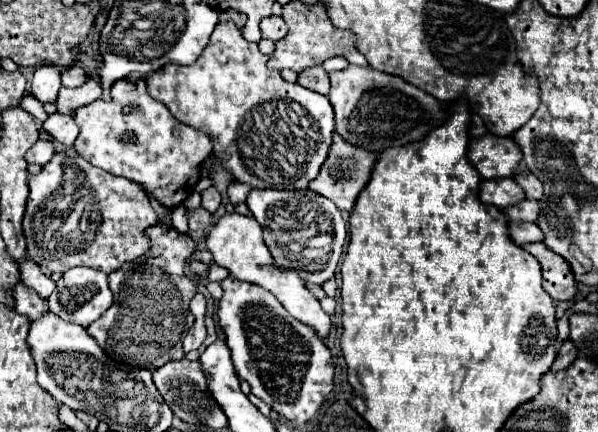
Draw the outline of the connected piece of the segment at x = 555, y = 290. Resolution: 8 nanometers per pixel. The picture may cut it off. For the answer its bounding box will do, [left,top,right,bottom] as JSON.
[524,243,576,301]

